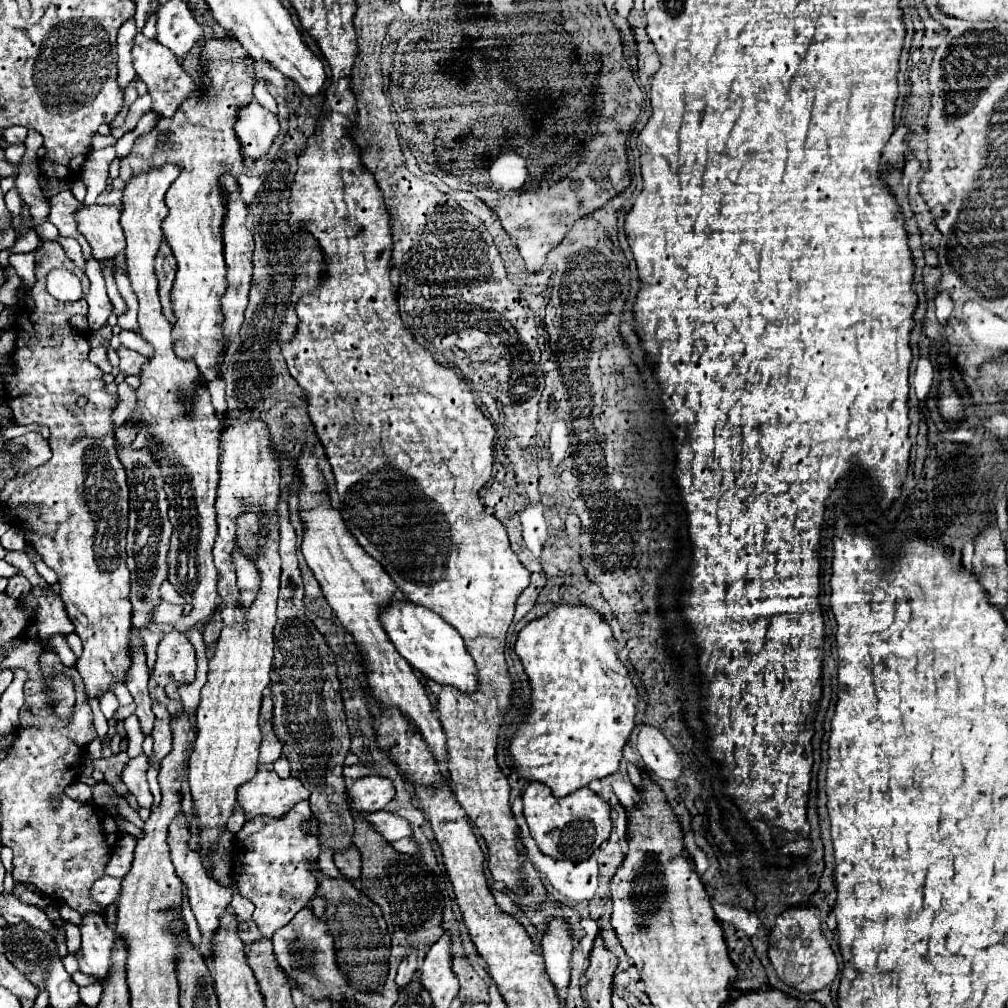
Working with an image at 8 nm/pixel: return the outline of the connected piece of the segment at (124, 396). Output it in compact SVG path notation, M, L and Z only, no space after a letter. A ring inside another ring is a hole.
M125 381L119 383L119 405L117 405L117 411L113 413L115 415L115 427L119 427L119 423L123 423L131 411L135 409L135 403L137 403L137 395L135 395L135 389L131 389Z

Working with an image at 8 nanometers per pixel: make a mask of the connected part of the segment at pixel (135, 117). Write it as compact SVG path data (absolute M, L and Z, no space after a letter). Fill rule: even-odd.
M149 95L137 97L137 101L135 101L135 103L129 107L129 111L127 111L125 123L123 123L121 127L113 127L111 135L119 139L119 137L123 137L125 133L133 131L133 129L135 129L135 125L137 125L137 121L139 121L139 117L141 117L143 113L147 113L147 111L151 111L151 97L149 97Z

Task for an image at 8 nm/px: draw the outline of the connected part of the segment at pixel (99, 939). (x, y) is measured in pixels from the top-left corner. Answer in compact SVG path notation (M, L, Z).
M87 913L81 921L81 937L83 957L79 959L79 971L95 977L99 985L105 985L113 967L111 951L115 947L115 933L107 927L101 915Z

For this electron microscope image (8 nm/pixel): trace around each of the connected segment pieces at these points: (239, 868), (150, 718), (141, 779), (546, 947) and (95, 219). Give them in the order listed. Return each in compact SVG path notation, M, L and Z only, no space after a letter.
M301 801L283 819L259 815L247 821L233 839L231 877L239 885L241 895L255 905L253 921L267 939L287 925L299 909L307 907L319 887L319 879L313 877L313 869L317 869L317 857L321 853L319 839L311 831L301 829L301 823L309 819L309 803Z
M135 629L131 631L131 649L133 649L133 665L129 669L127 689L131 691L131 695L137 703L135 715L139 717L141 733L149 735L151 727L155 723L155 715L151 711L151 697L149 697L149 689L147 689L149 671L147 671L147 665L145 665L145 653L141 651L141 641L135 635Z
M139 755L135 759L129 761L129 765L125 767L121 779L123 783L127 785L129 793L137 799L139 807L151 807L153 805L153 795L149 791L149 785L147 785L147 755Z
M553 919L549 923L547 933L543 935L543 957L545 967L551 977L551 983L557 991L569 985L569 959L573 949L573 937L567 923L561 919Z
M91 205L91 207L81 207L77 211L77 221L79 221L79 231L83 237L89 241L93 249L93 257L101 263L113 261L111 269L113 273L119 269L115 259L125 253L125 239L123 239L123 229L119 225L119 209L109 205Z

